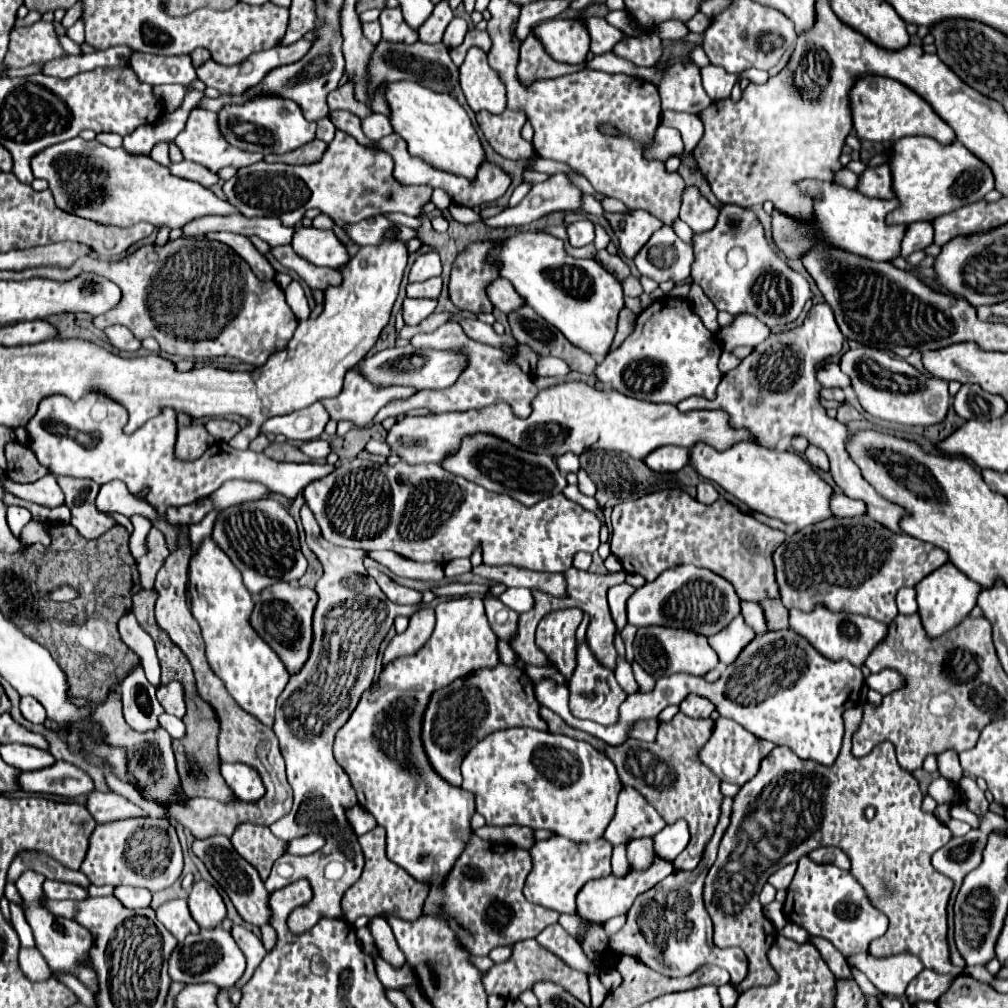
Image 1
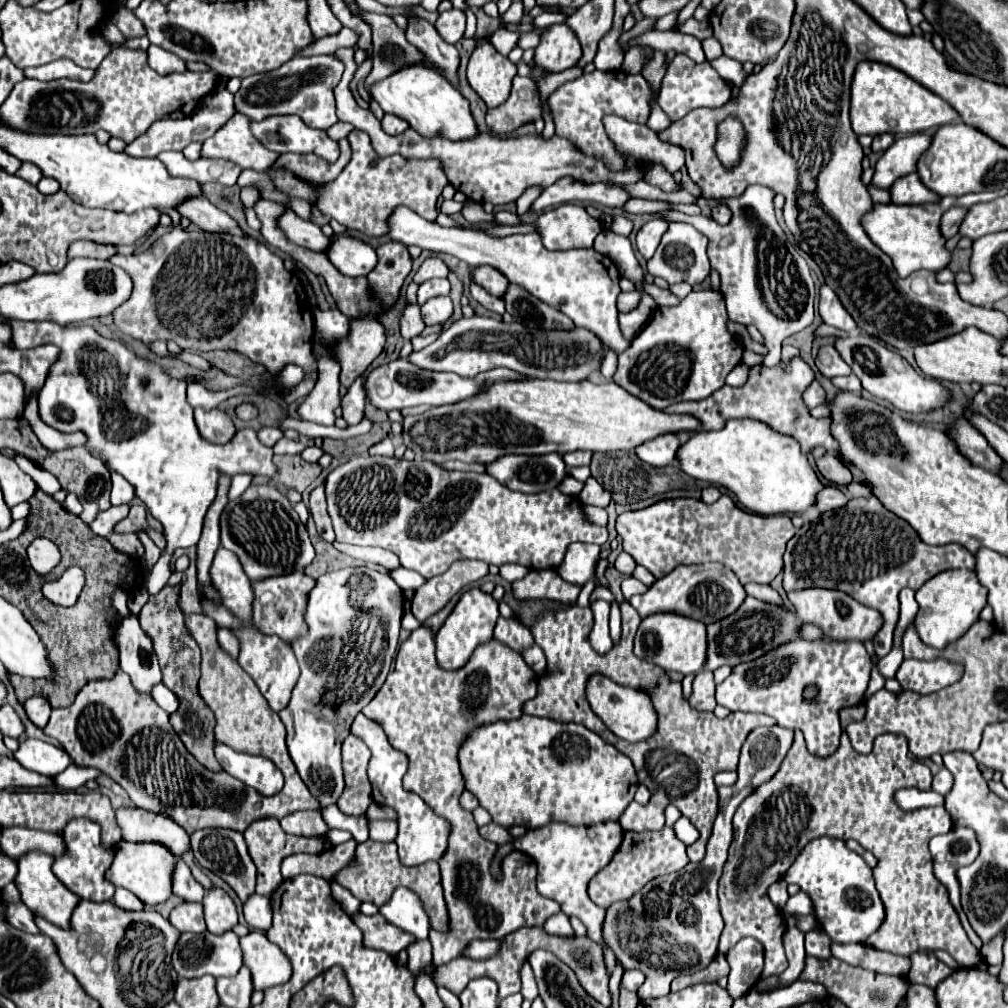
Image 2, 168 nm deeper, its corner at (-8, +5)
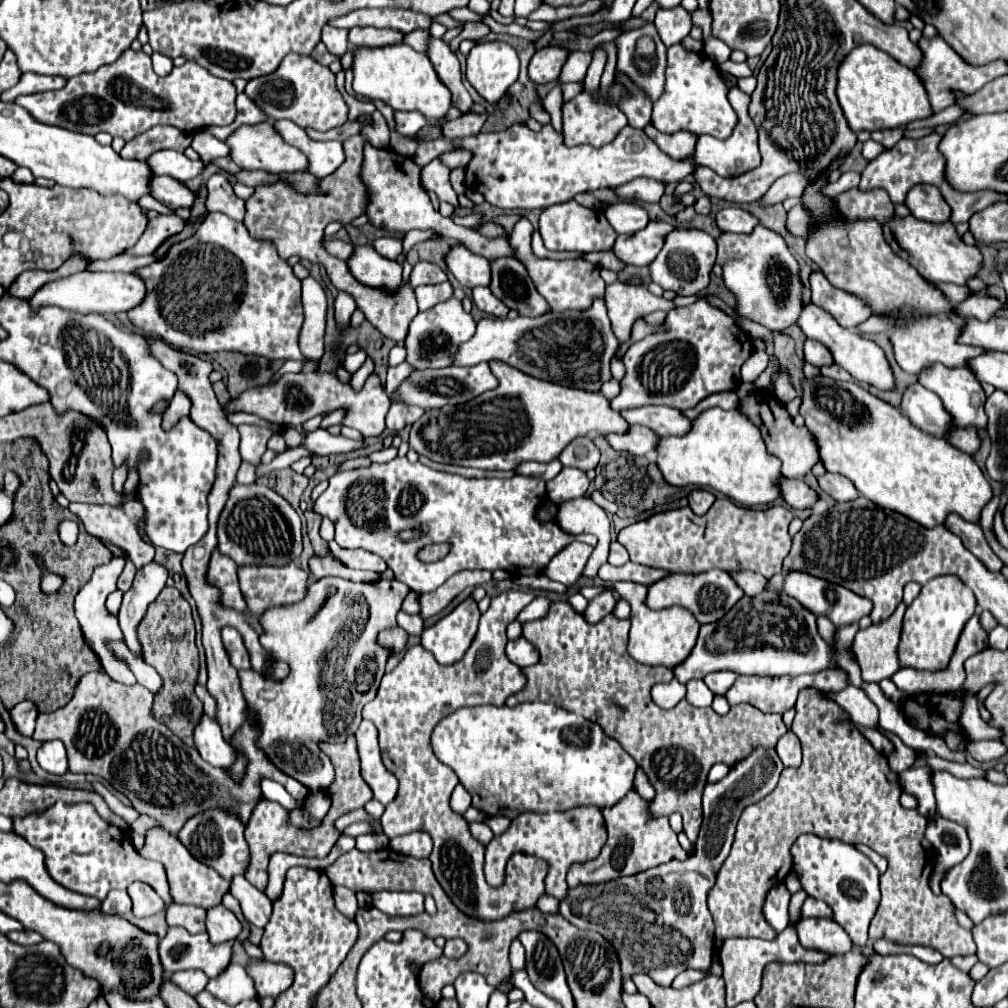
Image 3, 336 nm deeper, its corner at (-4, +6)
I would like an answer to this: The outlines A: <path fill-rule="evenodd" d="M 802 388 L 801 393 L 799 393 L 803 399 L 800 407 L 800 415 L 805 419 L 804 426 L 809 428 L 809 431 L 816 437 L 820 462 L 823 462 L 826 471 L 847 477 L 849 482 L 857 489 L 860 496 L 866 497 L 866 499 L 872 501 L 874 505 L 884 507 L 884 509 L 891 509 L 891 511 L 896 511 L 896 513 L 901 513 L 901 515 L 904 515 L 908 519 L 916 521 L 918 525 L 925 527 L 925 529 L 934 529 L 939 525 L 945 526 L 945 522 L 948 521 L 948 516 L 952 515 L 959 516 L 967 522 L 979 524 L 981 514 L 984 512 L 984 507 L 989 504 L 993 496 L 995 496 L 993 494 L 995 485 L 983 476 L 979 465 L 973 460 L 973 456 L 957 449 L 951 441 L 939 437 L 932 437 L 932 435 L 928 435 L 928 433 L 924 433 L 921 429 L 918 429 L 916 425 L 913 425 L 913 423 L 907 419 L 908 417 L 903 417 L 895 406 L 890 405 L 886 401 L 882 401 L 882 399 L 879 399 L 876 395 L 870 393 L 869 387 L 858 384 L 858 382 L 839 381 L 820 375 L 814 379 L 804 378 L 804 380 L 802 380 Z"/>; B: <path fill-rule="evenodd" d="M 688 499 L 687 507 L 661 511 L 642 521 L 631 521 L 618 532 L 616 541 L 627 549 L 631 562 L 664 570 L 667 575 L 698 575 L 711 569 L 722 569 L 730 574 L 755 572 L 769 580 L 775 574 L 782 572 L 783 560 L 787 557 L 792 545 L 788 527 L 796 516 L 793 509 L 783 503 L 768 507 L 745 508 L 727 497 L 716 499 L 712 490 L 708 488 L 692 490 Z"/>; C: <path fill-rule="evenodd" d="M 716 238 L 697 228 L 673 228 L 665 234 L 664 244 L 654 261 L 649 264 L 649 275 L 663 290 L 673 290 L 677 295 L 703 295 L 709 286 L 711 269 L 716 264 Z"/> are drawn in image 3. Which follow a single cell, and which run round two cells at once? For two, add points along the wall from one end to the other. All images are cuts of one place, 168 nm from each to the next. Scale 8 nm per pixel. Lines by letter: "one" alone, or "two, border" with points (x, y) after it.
A: one
B: two, border (716, 499), (702, 514), (697, 514), (687, 506)
C: one

